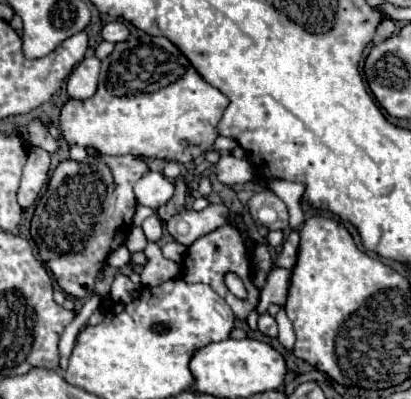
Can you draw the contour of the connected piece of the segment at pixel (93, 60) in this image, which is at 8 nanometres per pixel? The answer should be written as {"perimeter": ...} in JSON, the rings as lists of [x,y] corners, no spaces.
{"perimeter":[[[85,57],[71,73],[67,81],[67,93],[71,99],[89,99],[97,91],[101,61],[97,57]]]}

